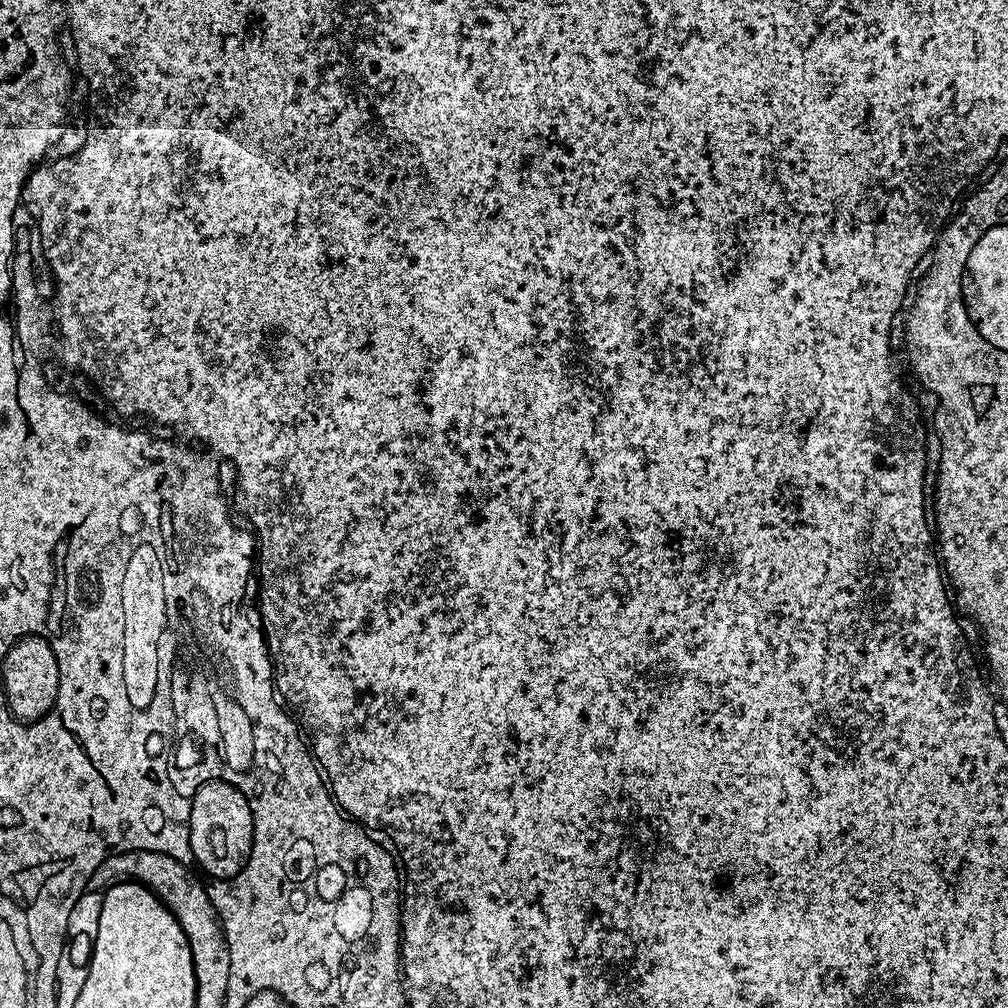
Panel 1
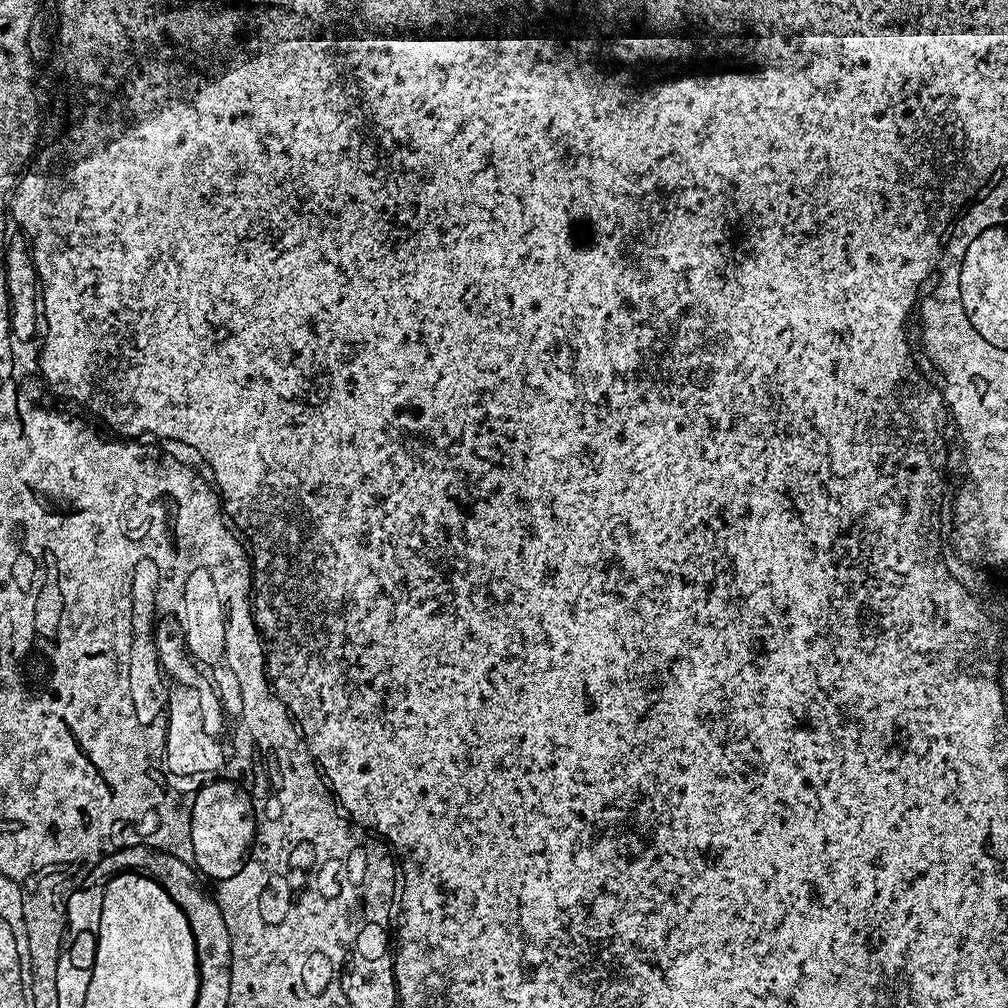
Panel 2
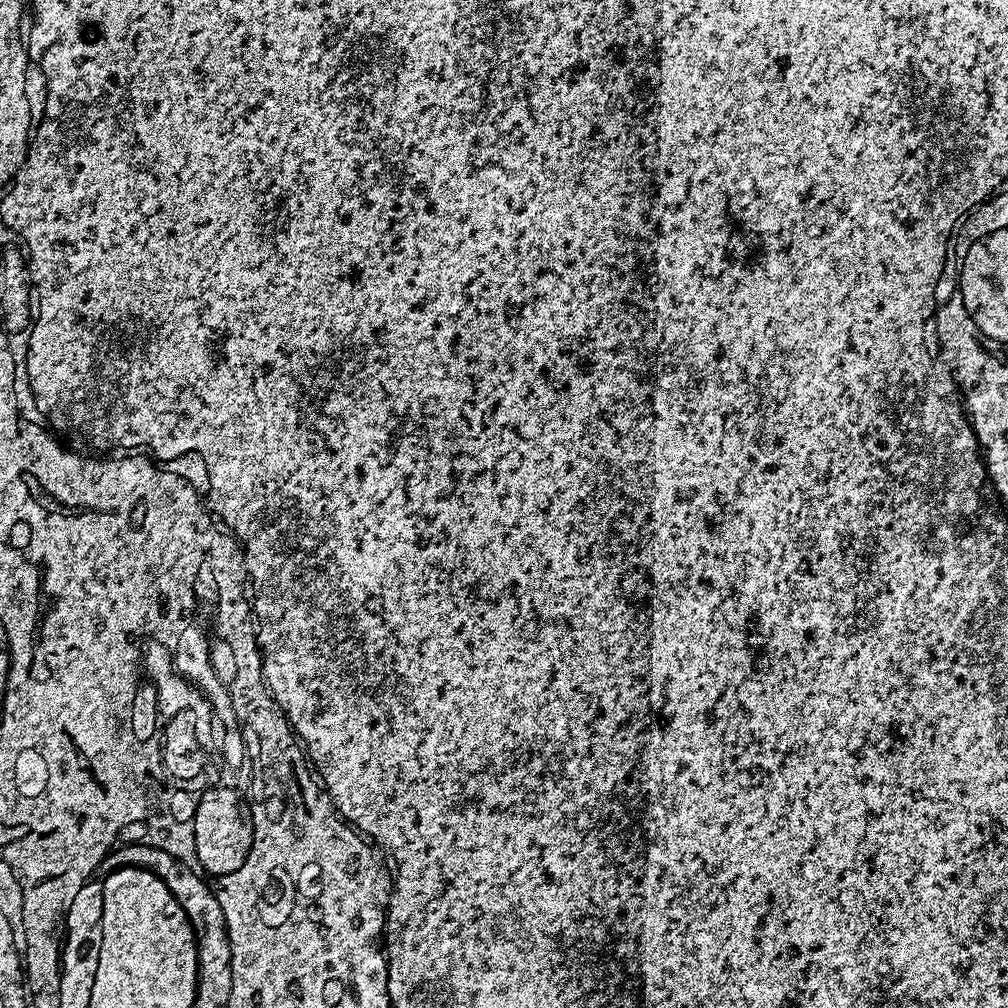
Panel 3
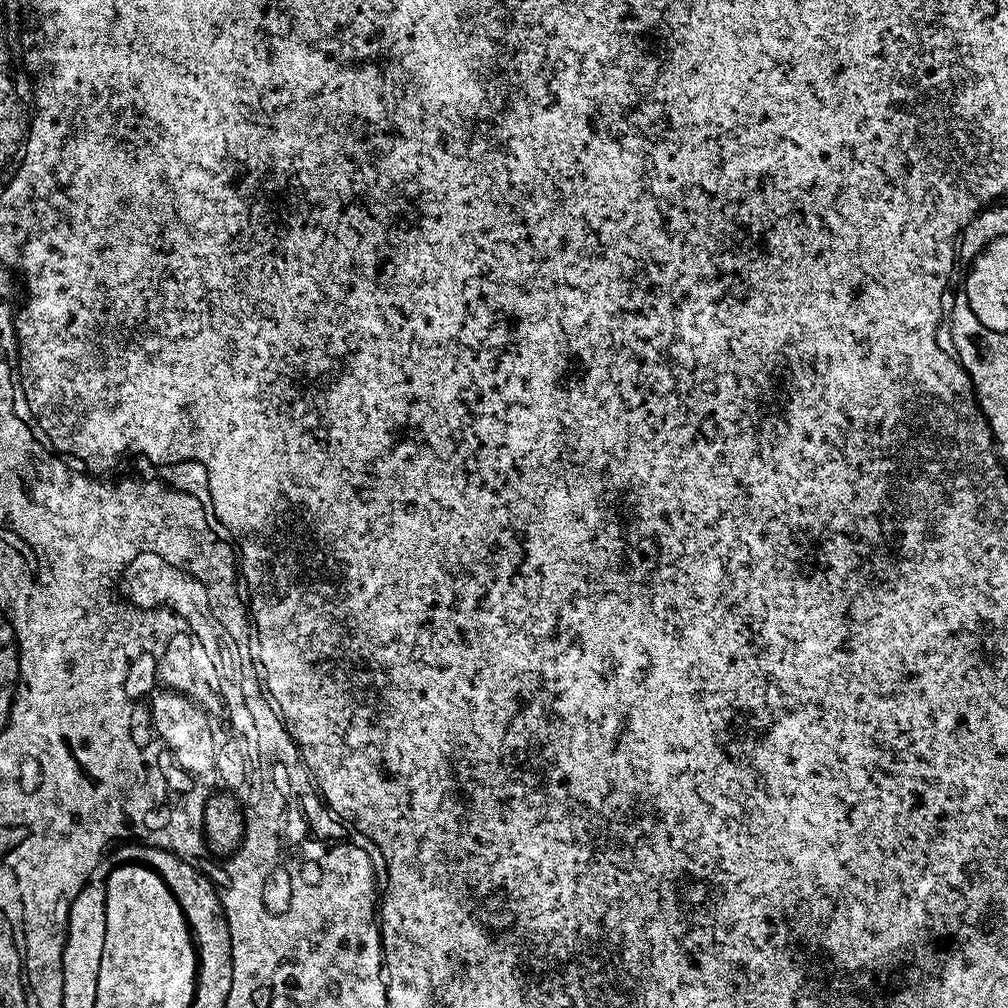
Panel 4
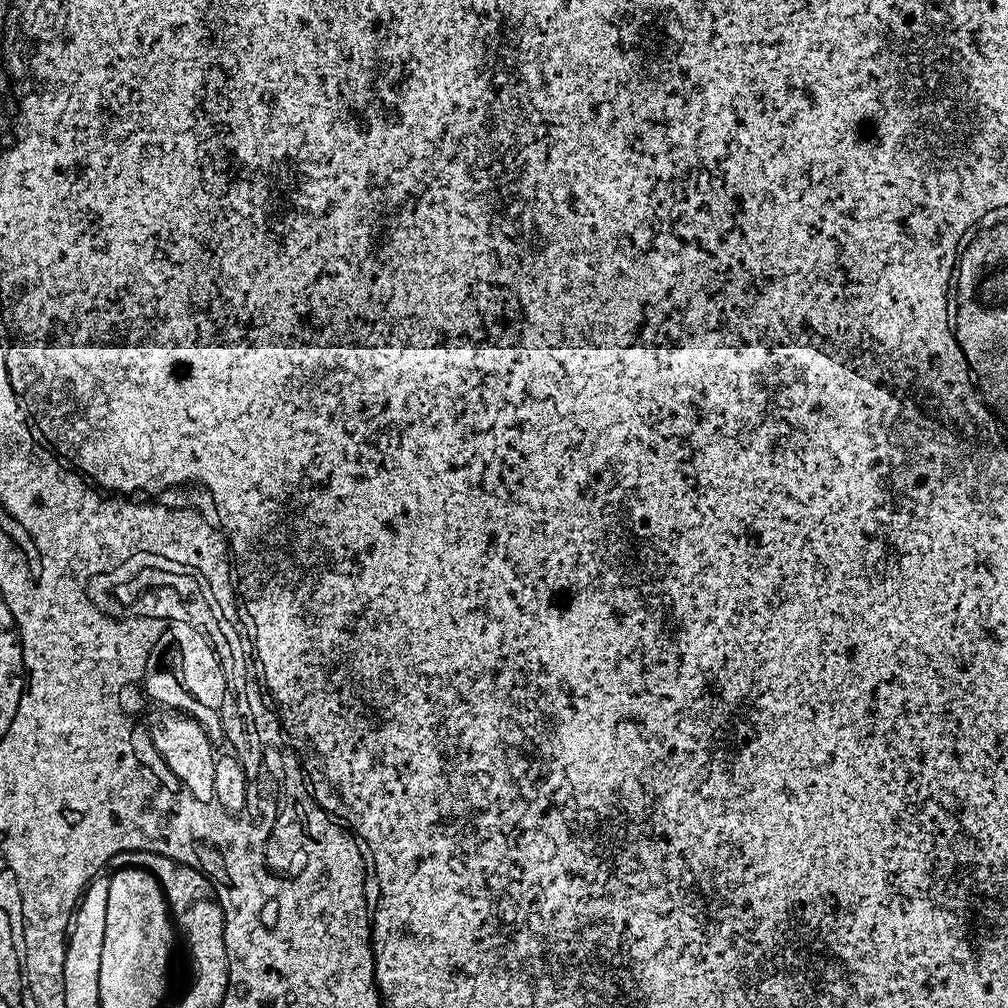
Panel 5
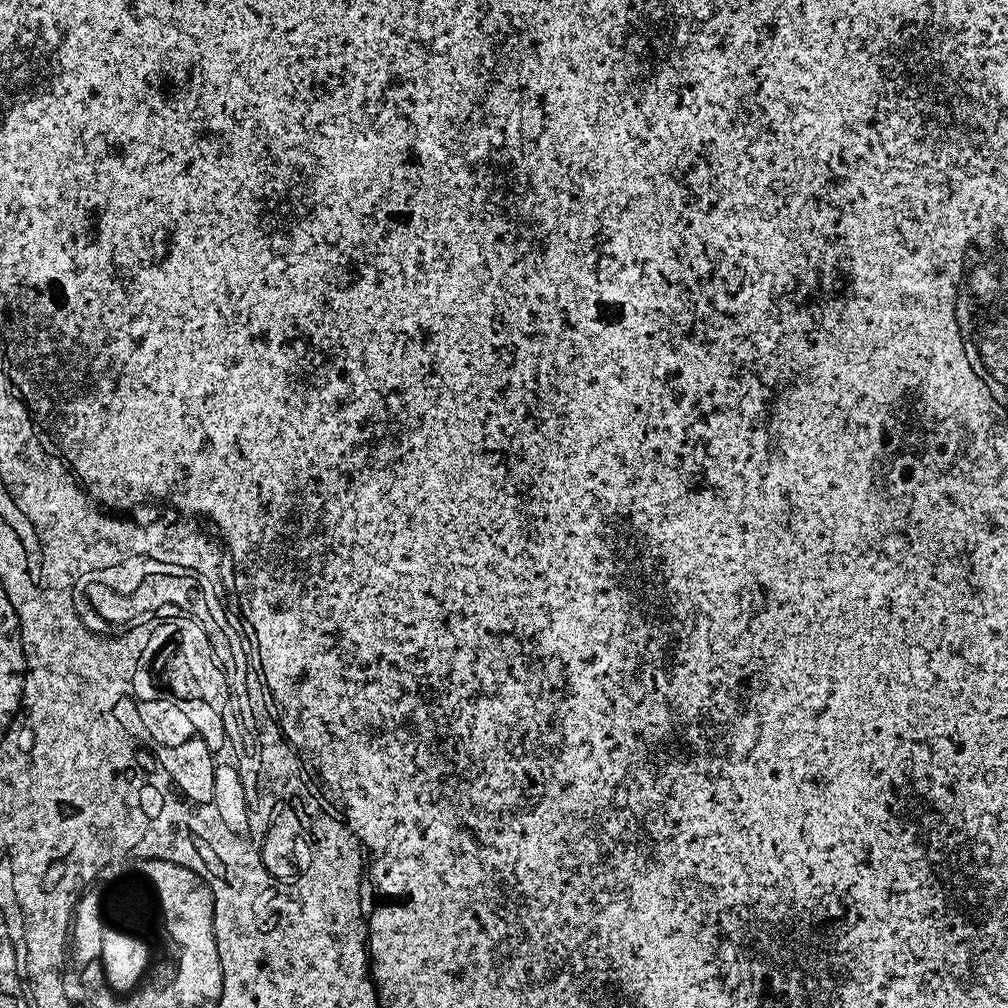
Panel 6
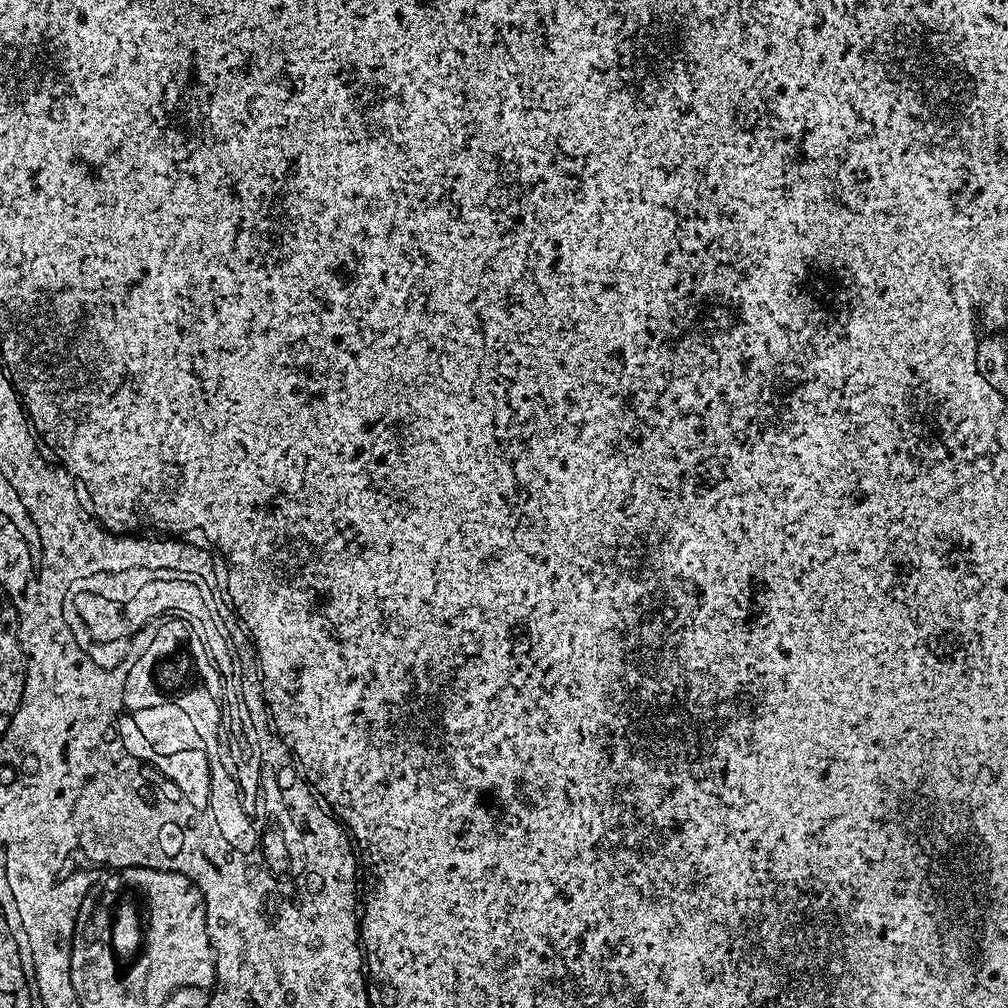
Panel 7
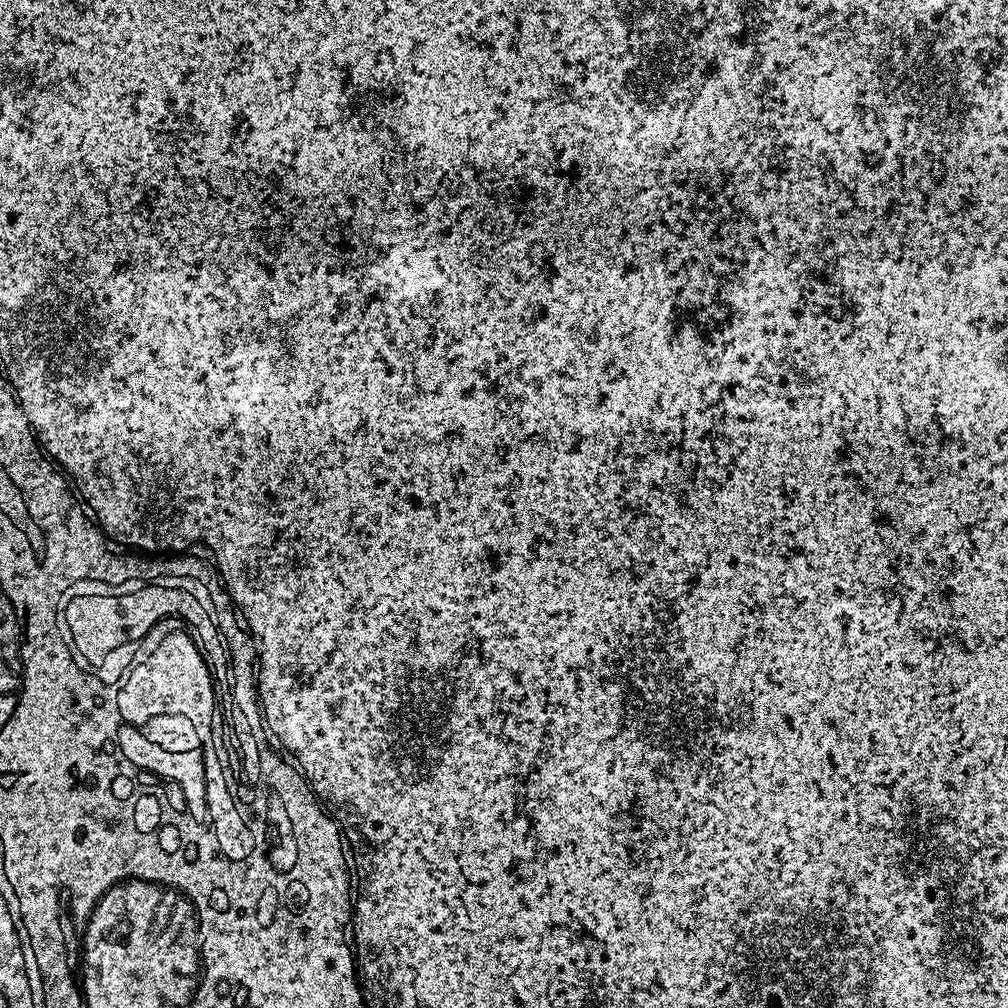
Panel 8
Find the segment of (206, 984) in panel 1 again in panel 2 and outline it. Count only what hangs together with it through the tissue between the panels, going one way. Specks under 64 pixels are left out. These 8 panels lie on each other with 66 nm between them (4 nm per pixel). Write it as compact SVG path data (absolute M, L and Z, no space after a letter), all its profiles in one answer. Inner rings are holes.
M137 846L131 848L119 848L111 853L112 857L101 859L100 863L92 869L90 876L93 881L100 882L105 878L111 877L113 873L125 871L129 866L133 869L139 870L152 879L157 880L164 888L168 882L176 882L176 884L186 884L186 904L187 910L184 911L188 920L196 920L196 922L204 922L204 944L196 946L196 948L204 948L208 954L212 954L212 960L205 958L204 968L200 971L200 988L203 992L228 992L230 990L231 971L224 970L224 972L215 972L214 962L228 962L231 961L232 951L230 950L230 930L226 930L226 922L222 918L222 910L220 907L213 907L209 903L208 896L205 892L198 891L196 880L194 879L194 871L188 871L184 864L177 863L177 860L170 858L170 854L160 852L157 848L147 848L144 846ZM196 890L196 918L194 918L194 908L188 902L188 891Z

